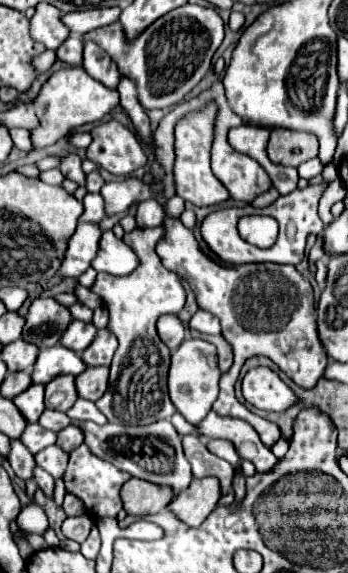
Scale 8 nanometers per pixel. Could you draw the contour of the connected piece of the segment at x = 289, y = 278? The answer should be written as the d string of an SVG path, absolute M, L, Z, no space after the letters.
M165 216L165 238L157 242L155 250L167 270L179 274L185 280L199 304L201 310L211 312L221 320L221 334L233 348L233 366L221 374L219 380L219 398L213 404L213 410L221 416L241 418L249 422L261 442L265 446L273 446L281 432L277 424L263 420L261 416L247 410L235 398L235 380L239 378L239 370L243 362L251 356L267 356L271 358L279 370L283 370L295 384L313 388L317 380L323 376L327 366L327 354L317 338L317 324L315 324L315 302L313 302L313 288L309 280L305 280L295 266L289 264L243 264L233 268L223 268L217 262L211 262L201 250L193 236L193 232L181 224L181 220Z

